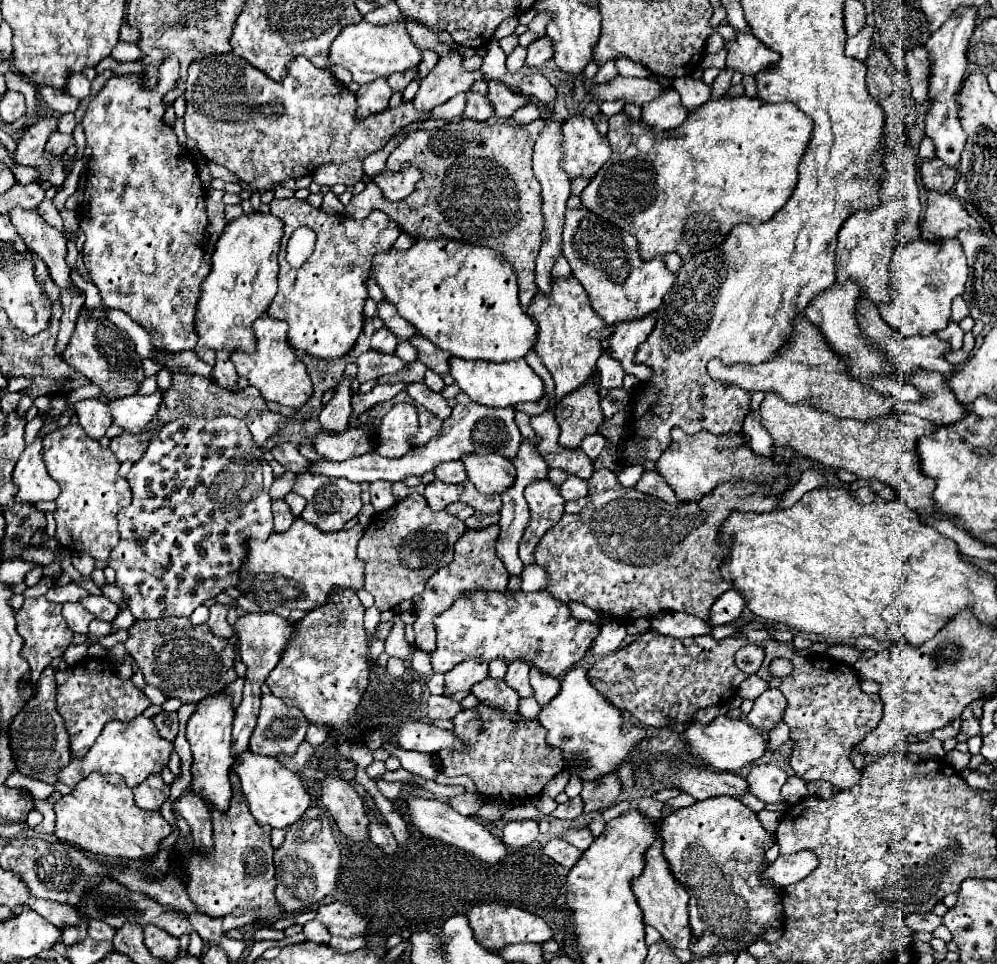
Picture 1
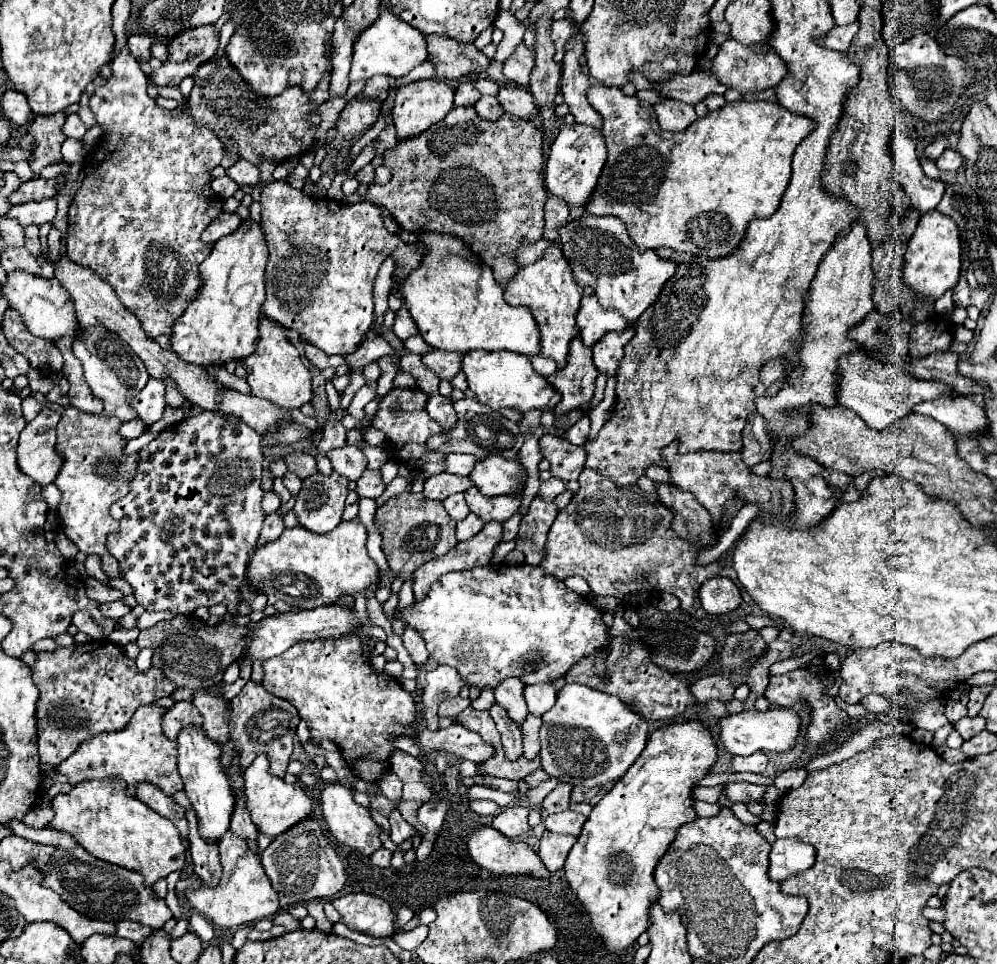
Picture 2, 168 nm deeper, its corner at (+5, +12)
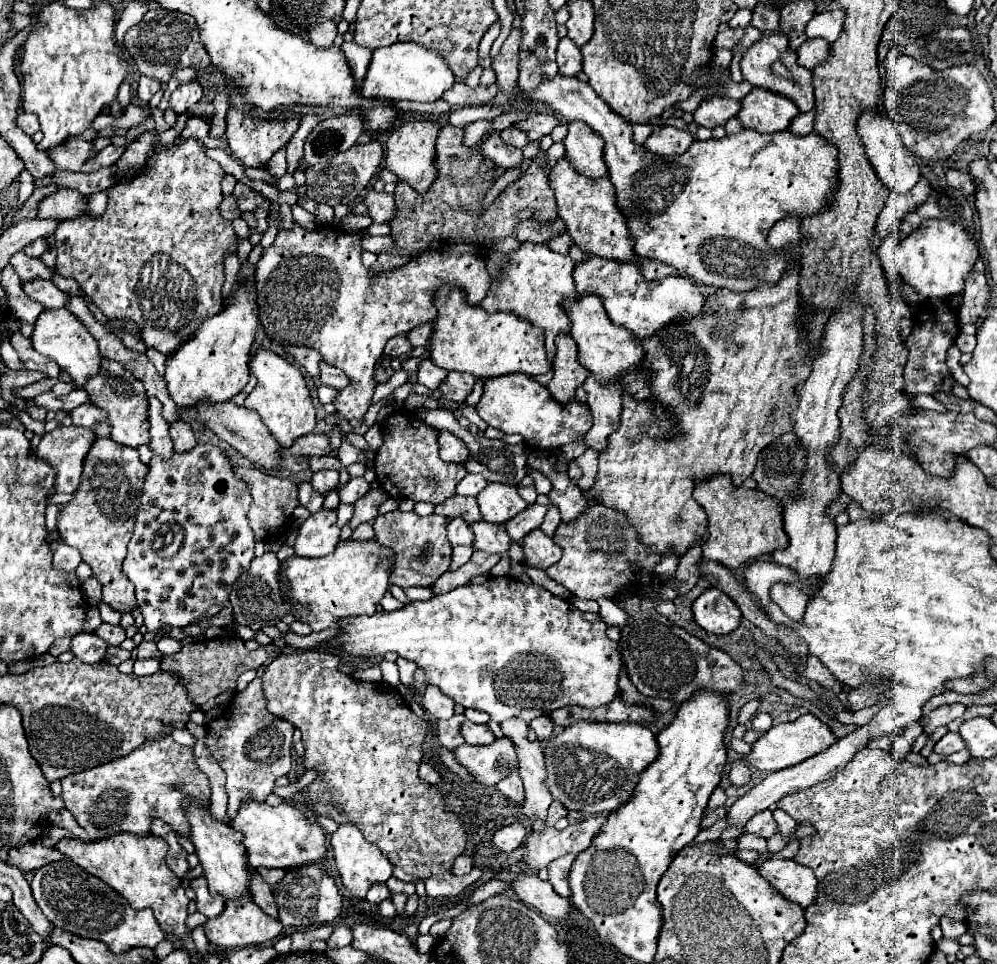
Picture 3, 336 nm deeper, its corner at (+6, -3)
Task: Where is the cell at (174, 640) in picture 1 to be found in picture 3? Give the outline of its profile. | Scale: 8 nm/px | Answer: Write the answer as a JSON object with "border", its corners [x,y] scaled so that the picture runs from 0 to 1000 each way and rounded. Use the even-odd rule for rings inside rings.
{"border":[[[221,660],[221,662],[213,662],[213,664],[193,666],[193,668],[187,668],[175,680],[162,680],[156,672],[156,666],[142,666],[138,670],[138,683],[154,683],[154,680],[160,683],[162,695],[177,697],[187,707],[189,722],[197,732],[217,724],[223,718],[237,716],[237,703],[243,697],[247,697],[251,693],[259,695],[269,685],[269,676],[265,672],[251,676],[251,674],[247,674],[245,666],[239,660]]]}

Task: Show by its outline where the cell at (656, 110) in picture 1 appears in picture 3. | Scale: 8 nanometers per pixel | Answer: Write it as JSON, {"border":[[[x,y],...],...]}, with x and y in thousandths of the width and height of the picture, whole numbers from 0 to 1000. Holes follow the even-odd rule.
{"border":[[[664,131],[648,145],[646,154],[660,162],[680,162],[686,160],[694,147],[696,145],[690,137],[678,135],[674,131]]]}

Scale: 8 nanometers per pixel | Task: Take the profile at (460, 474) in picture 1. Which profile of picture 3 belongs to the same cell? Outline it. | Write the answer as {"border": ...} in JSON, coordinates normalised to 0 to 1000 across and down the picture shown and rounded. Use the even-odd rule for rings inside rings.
{"border":[[[469,492],[465,494],[465,498],[459,500],[459,506],[457,510],[459,512],[467,512],[467,515],[479,515],[485,506],[487,506],[487,496],[485,494],[479,494],[479,492]]]}

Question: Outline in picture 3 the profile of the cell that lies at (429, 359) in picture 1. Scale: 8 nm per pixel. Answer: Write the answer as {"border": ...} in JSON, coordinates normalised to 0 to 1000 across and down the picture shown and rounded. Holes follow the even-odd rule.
{"border":[[[449,386],[447,394],[441,400],[441,407],[447,415],[459,417],[463,419],[467,415],[467,411],[473,407],[477,392],[475,390],[467,390],[465,386]]]}

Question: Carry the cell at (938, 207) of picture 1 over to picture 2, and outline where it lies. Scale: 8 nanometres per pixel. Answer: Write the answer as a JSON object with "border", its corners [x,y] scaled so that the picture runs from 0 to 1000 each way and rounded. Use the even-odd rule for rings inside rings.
{"border":[[[904,136],[896,138],[894,165],[900,177],[900,186],[914,206],[914,217],[922,223],[936,219],[948,200],[948,190],[942,186],[932,186],[924,177],[920,150],[908,142]]]}

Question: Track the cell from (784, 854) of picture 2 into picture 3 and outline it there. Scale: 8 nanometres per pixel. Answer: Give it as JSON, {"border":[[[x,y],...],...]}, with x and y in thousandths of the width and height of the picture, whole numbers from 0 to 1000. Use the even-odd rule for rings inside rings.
{"border":[[[768,892],[760,898],[760,905],[792,936],[810,942],[818,934],[818,911],[812,900],[798,896],[796,892]]]}

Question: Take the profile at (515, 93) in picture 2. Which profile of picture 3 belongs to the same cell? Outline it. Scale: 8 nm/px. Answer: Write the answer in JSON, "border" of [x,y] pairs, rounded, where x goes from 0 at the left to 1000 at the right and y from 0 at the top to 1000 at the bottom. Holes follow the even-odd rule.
{"border":[[[540,118],[540,124],[526,124],[522,129],[518,129],[520,133],[526,133],[530,137],[530,143],[532,145],[542,145],[544,141],[552,139],[560,129],[564,129],[566,124],[560,122],[560,120],[554,120],[554,118]]]}

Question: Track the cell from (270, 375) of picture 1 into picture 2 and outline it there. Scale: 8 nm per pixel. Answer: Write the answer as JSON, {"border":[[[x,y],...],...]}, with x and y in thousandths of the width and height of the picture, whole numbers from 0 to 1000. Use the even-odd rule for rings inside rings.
{"border":[[[264,329],[260,333],[260,356],[258,362],[242,372],[244,381],[248,381],[252,387],[248,389],[248,397],[252,399],[252,408],[266,412],[274,416],[276,420],[284,424],[294,424],[302,422],[304,418],[310,418],[314,408],[312,408],[312,389],[310,383],[304,379],[298,360],[288,352],[286,341],[276,335],[274,331]]]}

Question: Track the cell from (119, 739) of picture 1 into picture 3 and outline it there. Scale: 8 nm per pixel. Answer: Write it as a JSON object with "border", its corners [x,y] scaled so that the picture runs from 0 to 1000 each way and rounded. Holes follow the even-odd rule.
{"border":[[[171,763],[158,768],[158,770],[146,770],[142,772],[142,776],[134,778],[132,782],[66,805],[62,807],[62,830],[66,834],[66,838],[74,844],[76,853],[88,863],[88,869],[94,871],[104,871],[112,865],[120,865],[120,863],[130,863],[134,867],[148,867],[150,865],[150,855],[154,849],[164,851],[166,855],[171,855],[175,859],[177,865],[191,869],[191,853],[185,844],[183,834],[187,834],[187,830],[199,830],[203,836],[211,836],[212,820],[207,805],[199,799],[197,788],[195,788],[195,780],[189,774],[181,774],[177,772]]]}

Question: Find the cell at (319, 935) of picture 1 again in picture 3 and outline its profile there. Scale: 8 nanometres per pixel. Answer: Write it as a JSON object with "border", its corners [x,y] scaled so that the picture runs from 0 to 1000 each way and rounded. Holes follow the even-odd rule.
{"border":[[[337,961],[327,979],[329,983],[343,983],[343,981],[353,979],[353,965],[349,961]]]}

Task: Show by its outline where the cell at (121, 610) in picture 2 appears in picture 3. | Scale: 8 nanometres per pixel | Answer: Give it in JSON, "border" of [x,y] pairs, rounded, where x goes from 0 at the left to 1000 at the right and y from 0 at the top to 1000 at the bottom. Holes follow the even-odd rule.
{"border":[[[102,645],[100,651],[96,654],[96,660],[102,662],[102,664],[104,664],[106,668],[110,668],[110,670],[120,670],[122,664],[126,662],[122,649],[110,649],[110,647],[104,647],[104,645]]]}

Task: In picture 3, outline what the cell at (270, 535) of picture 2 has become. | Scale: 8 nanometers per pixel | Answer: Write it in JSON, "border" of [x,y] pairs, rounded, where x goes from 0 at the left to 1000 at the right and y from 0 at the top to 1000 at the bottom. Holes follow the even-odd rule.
{"border":[[[267,573],[263,579],[255,579],[249,593],[245,593],[239,604],[235,604],[235,610],[231,614],[231,627],[235,631],[235,639],[237,645],[243,649],[257,654],[263,654],[267,649],[277,649],[287,637],[289,637],[289,629],[283,622],[283,614],[281,614],[281,606],[279,606],[279,579],[275,573]]]}

